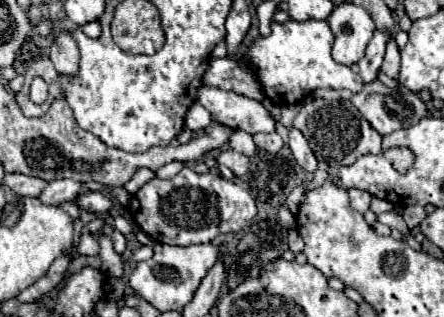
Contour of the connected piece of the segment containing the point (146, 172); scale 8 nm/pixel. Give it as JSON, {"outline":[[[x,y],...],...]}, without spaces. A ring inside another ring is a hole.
{"outline":[[[139,169],[135,175],[133,175],[133,179],[125,185],[125,189],[133,195],[133,193],[137,193],[137,189],[141,189],[145,183],[149,183],[151,179],[155,179],[155,173],[151,171],[151,169]]]}

